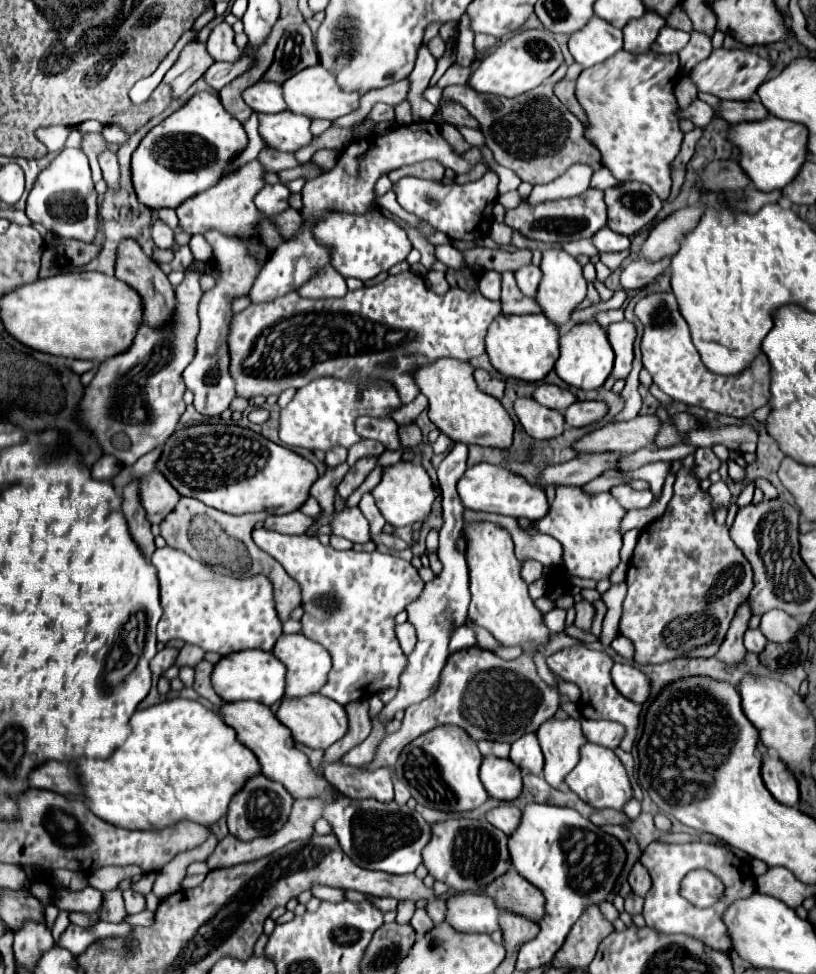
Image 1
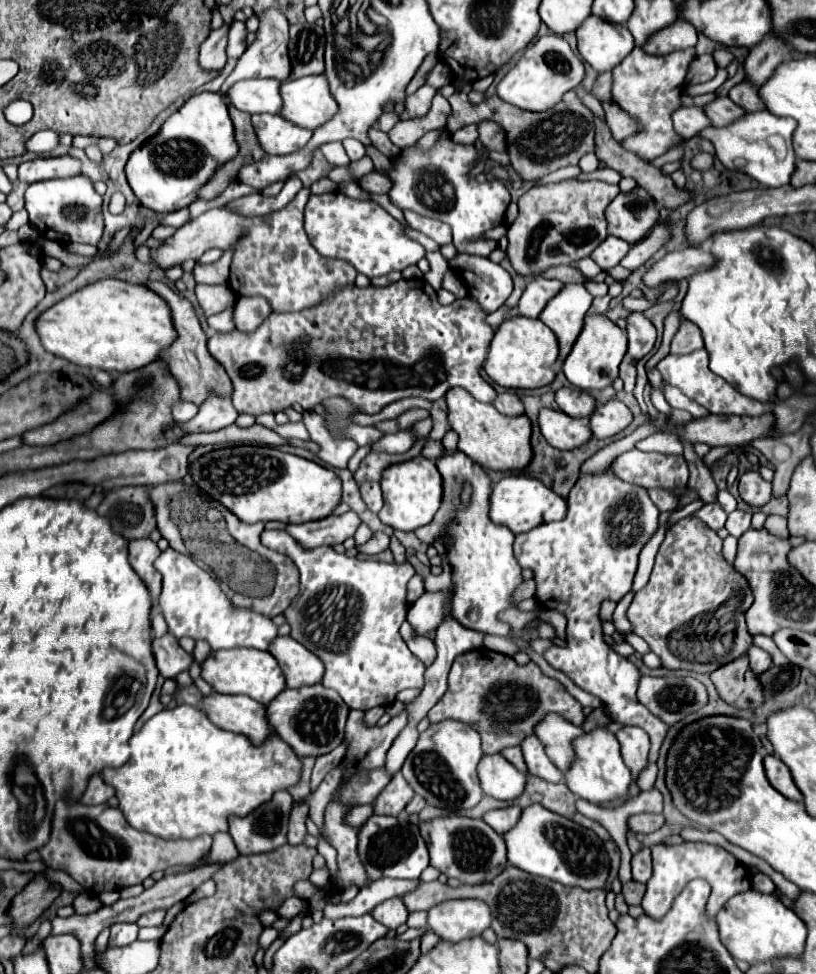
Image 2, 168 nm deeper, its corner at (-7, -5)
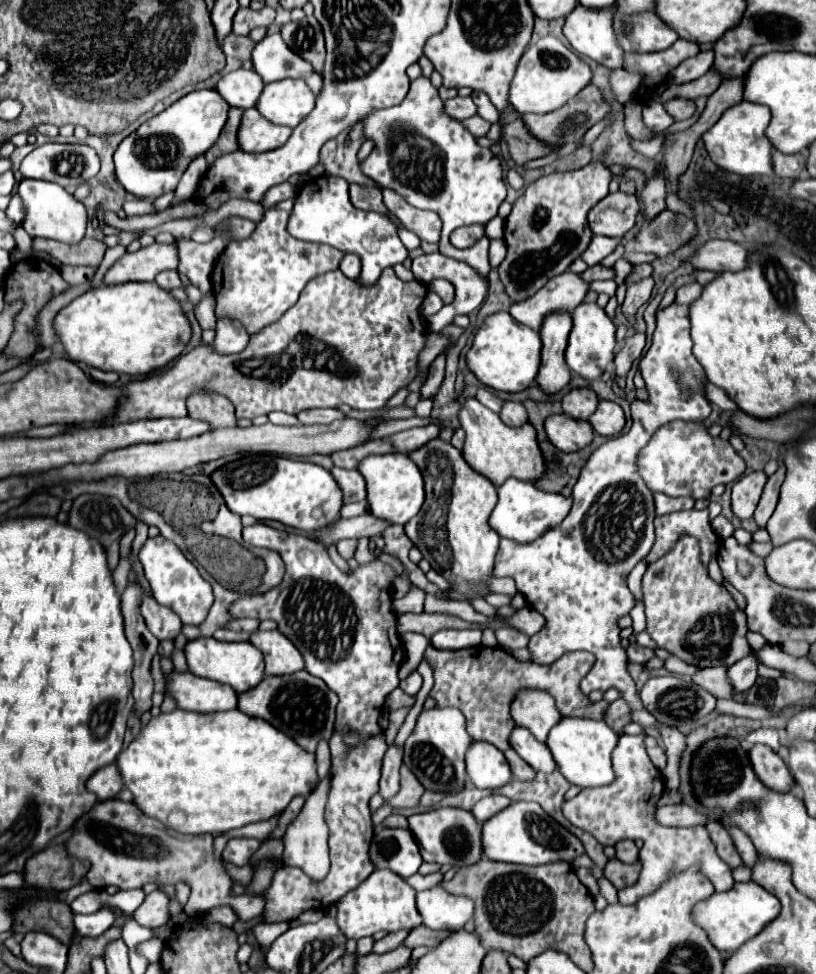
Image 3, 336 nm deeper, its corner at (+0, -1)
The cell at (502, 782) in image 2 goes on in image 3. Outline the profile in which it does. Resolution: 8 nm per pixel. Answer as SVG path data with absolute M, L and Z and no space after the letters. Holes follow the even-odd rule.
M470 742L466 752L466 772L476 788L496 790L512 780L504 754L490 742Z

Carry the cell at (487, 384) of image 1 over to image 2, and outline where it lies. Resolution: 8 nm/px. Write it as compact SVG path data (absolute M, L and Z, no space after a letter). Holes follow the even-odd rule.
M513 392L497 394L493 406L495 406L501 414L507 414L507 416L519 416L519 414L523 414L523 404L521 404L521 400L517 398L517 394L513 394Z

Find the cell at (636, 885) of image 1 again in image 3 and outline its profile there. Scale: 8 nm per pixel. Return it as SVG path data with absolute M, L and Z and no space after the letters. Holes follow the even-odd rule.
M620 840L620 842L616 842L614 848L616 848L616 858L620 862L632 864L632 862L638 860L638 848L636 848L636 844L632 840Z

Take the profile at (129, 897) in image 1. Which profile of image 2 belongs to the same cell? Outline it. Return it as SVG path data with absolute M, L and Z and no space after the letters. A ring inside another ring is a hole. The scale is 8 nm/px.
M153 910L151 914L143 914L137 920L137 926L159 926L165 918L165 910Z

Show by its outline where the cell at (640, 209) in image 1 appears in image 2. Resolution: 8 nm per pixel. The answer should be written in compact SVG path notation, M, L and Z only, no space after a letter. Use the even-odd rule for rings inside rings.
M637 186L627 194L617 194L607 206L605 218L609 222L609 234L629 244L637 244L657 224L659 208L647 190Z

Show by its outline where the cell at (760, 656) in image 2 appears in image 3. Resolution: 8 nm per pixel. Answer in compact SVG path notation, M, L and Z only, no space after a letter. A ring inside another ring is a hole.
M746 656L746 658L738 660L736 664L732 664L728 668L728 678L732 682L732 688L736 692L748 690L756 682L756 676L758 676L756 670L758 670L758 664L756 664L754 656Z

